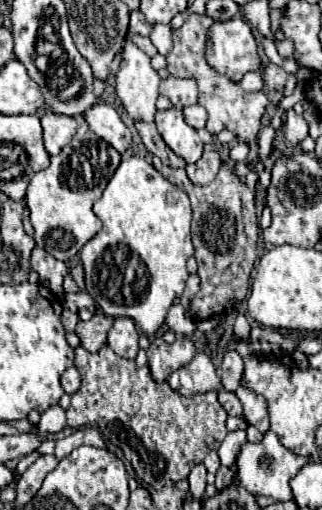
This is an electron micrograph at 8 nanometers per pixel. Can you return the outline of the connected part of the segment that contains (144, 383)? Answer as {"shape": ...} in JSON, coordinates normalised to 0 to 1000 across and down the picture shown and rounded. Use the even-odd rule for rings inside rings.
{"shape":[[[326,676],[301,692],[276,692],[258,680],[239,680],[233,720],[252,731],[258,751],[220,775],[220,798],[208,802],[208,833],[227,841],[245,841],[258,837],[258,829],[295,829],[314,841],[320,861],[376,876],[388,896],[407,904],[419,927],[432,931],[432,939],[475,959],[506,959],[519,939],[531,939],[537,947],[581,939],[587,924],[630,904],[646,884],[674,880],[708,849],[705,810],[680,794],[668,767],[568,778],[543,771],[519,751],[500,751],[500,755],[481,751],[469,743],[457,716],[425,720],[419,708],[370,700],[339,676]]]}

